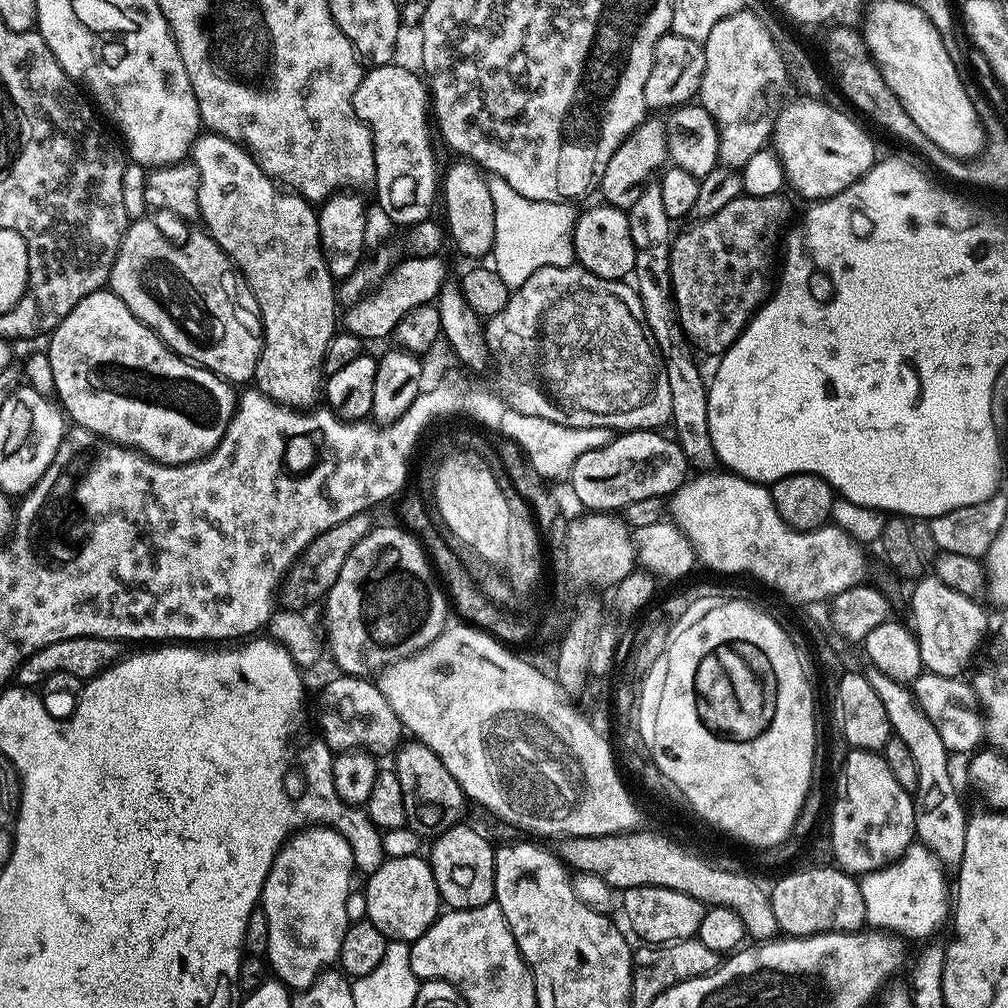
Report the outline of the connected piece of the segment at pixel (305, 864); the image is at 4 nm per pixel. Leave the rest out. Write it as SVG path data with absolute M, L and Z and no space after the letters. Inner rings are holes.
M304 826L293 831L274 858L262 893L262 907L270 926L266 960L275 979L287 984L289 989L308 988L321 972L331 969L339 961L342 938L350 923L348 887L352 884L352 872L354 865L350 842L346 842L344 835L329 826Z

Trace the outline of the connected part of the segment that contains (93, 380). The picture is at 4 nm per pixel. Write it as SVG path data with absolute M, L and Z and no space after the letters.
M101 290L82 298L82 302L78 302L78 306L74 306L74 310L70 310L70 314L66 314L66 318L62 318L62 322L50 333L47 340L46 353L54 376L54 396L59 407L66 413L67 419L75 427L90 430L114 444L123 444L125 448L135 450L147 456L149 460L156 461L157 464L193 464L196 460L204 459L220 445L220 439L226 434L228 424L236 413L238 392L229 381L214 374L209 368L193 364L191 360L185 360L177 352L170 351L160 341L158 334L154 334L154 330L147 328L110 290Z

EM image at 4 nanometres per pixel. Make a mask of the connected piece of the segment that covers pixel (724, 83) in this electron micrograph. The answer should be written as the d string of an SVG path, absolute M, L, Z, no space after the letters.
M748 11L735 12L718 22L702 42L706 68L697 92L698 103L714 118L719 131L718 162L734 170L743 168L771 139L775 112L782 102L782 90L788 84L770 28Z

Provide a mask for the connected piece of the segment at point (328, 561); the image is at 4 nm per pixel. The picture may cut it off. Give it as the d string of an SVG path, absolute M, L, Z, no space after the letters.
M364 514L346 518L346 522L318 534L318 538L314 538L314 542L306 546L306 550L301 552L296 563L284 575L278 590L278 604L283 611L304 612L311 604L316 604L319 600L321 603L327 597L328 591L332 589L342 570L342 562L346 562L350 550L354 550L356 543L370 531L368 518Z

